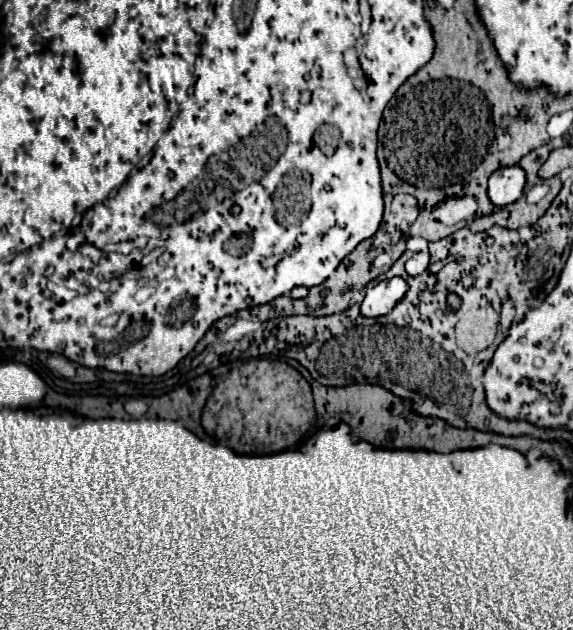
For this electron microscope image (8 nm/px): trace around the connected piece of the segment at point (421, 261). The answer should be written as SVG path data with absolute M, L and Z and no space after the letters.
M420 251L416 255L412 255L408 261L406 261L406 273L408 275L420 275L428 269L428 261L430 261L430 253L428 251Z

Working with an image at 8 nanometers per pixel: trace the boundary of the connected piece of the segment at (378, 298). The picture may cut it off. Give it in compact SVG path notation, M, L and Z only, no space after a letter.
M392 277L392 279L380 281L372 289L368 289L368 293L360 305L360 313L364 317L386 315L404 297L406 291L408 291L408 285L402 277Z

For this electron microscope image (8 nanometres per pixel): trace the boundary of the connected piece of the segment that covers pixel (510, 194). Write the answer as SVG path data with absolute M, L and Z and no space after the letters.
M514 165L514 167L502 167L488 179L488 197L496 207L510 205L522 197L526 183L526 173Z

